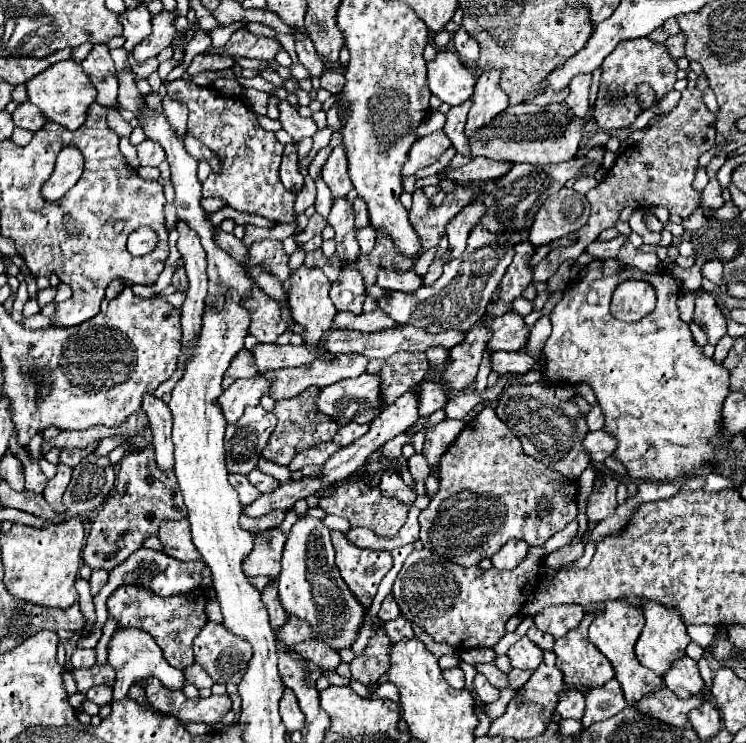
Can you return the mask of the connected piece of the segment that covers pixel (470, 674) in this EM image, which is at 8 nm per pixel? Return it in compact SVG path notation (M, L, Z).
M461 660L459 667L462 669L465 675L465 688L476 696L473 687L473 679L477 673L475 666L465 663L464 661Z

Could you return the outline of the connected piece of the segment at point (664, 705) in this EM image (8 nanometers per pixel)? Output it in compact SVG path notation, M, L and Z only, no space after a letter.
M662 687L658 693L646 693L646 697L642 697L642 701L638 701L636 709L640 713L646 713L646 715L650 715L658 721L670 723L674 727L690 727L688 713L692 709L698 709L698 705L702 705L700 693L696 693L688 699L680 699L668 687Z

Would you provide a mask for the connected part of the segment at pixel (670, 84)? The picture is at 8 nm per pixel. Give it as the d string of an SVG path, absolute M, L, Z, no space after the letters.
M646 37L638 41L622 41L602 63L602 77L598 87L598 97L594 103L594 119L602 129L620 129L630 127L638 115L644 111L634 97L638 85L650 85L656 93L656 105L660 99L674 89L676 83L676 61L670 59L662 43L652 43Z

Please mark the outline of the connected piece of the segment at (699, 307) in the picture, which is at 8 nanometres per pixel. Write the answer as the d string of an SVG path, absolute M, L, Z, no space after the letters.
M704 293L704 295L696 297L694 321L708 335L710 345L716 345L726 335L726 319L724 319L722 311L716 307L716 301L710 293Z

